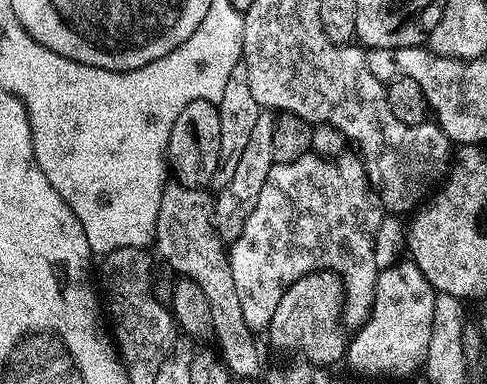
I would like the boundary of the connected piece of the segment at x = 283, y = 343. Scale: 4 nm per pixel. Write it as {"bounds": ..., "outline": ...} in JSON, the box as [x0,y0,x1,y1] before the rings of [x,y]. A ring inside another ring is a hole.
{"bounds":[266,271,346,357],"outline":[[[315,271],[313,274],[302,277],[298,281],[294,281],[282,293],[282,301],[278,301],[278,309],[274,309],[274,317],[270,317],[270,325],[266,328],[266,336],[280,351],[301,351],[304,357],[312,357],[308,355],[340,355],[343,356],[346,351],[346,337],[344,339],[342,332],[342,302],[344,298],[344,283],[341,282],[339,276],[331,271]]]}

